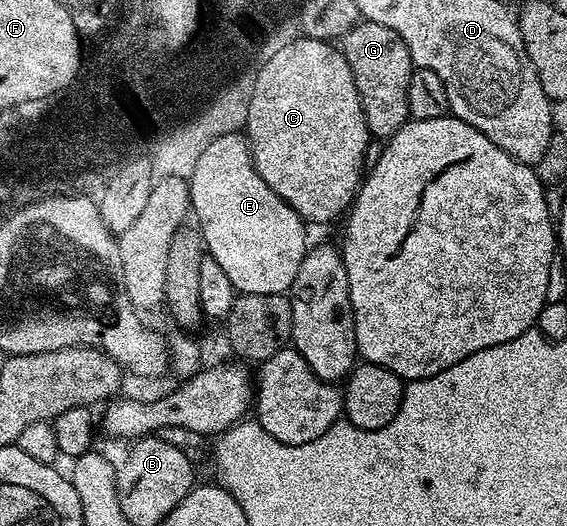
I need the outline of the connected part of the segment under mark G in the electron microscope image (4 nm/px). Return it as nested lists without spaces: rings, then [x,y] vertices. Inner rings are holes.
[[[363,20],[356,23],[343,35],[341,51],[345,62],[349,62],[349,70],[353,74],[353,82],[357,86],[357,94],[361,98],[368,133],[375,138],[391,137],[409,119],[409,78],[413,71],[409,46],[405,46],[401,34],[397,34],[397,30],[389,30],[389,26],[381,26],[372,20]]]

